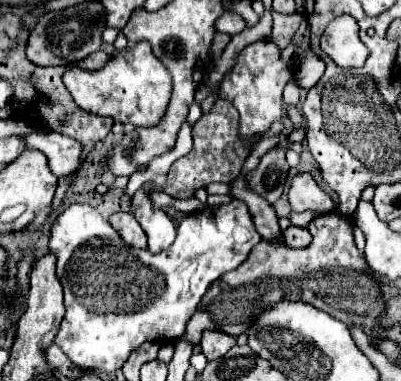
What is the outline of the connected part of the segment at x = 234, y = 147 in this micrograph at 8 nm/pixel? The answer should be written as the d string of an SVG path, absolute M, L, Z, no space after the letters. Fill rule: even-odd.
M217 99L211 113L203 115L193 125L193 149L171 165L171 171L167 175L167 185L163 191L175 199L189 199L189 197L193 197L193 193L199 187L205 187L213 181L229 183L233 177L237 177L243 167L243 161L251 149L251 143L243 141L239 137L237 129L239 129L237 109L229 101Z

